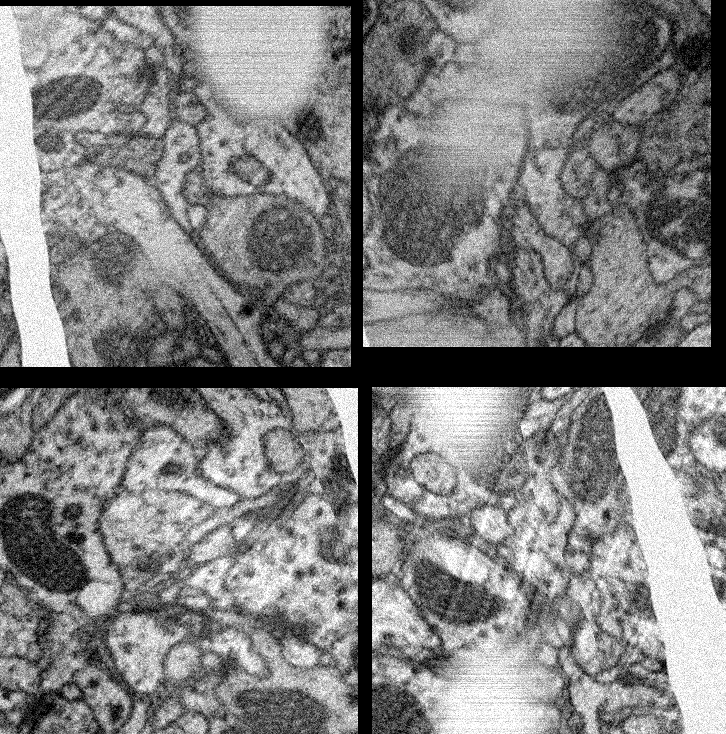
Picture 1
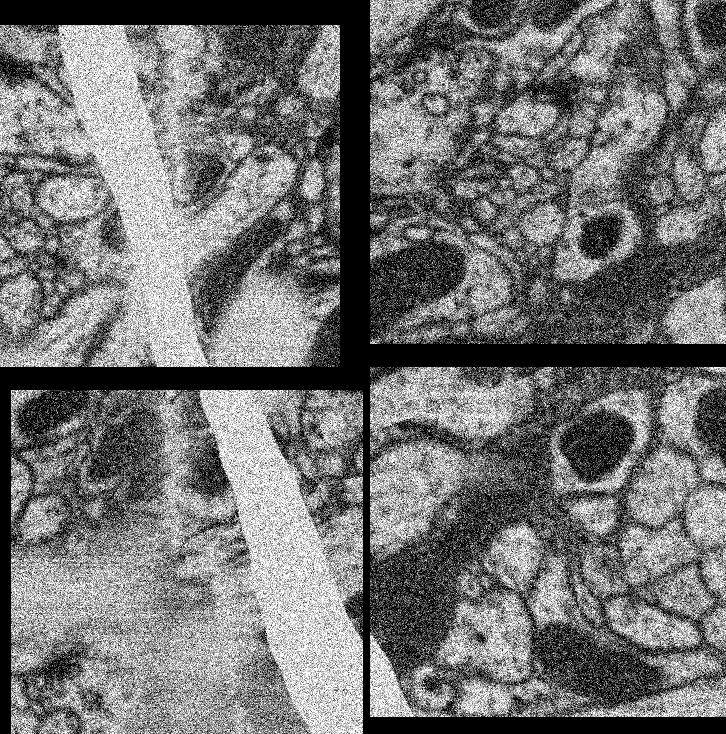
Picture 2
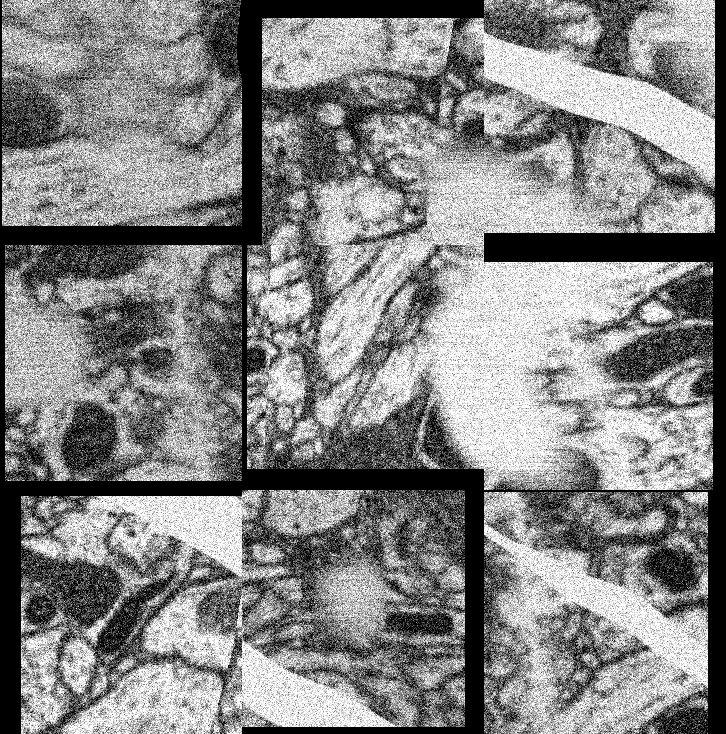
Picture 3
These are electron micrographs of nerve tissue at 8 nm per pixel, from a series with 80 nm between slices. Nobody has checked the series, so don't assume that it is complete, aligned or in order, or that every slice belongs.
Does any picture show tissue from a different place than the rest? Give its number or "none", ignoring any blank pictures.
1

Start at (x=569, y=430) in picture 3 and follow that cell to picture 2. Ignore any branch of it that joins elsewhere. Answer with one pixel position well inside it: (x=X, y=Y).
(x=43, y=518)

